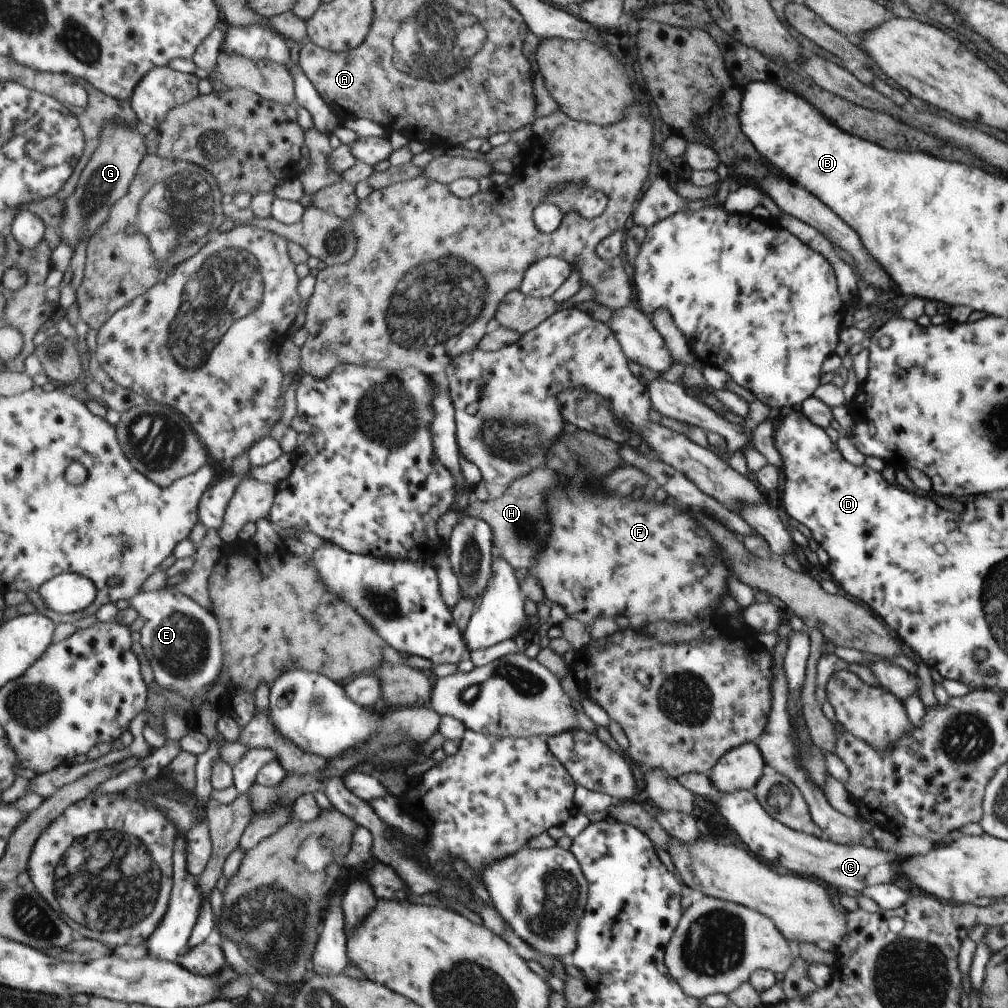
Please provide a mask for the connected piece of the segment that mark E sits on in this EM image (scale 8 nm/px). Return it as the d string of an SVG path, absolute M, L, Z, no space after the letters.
M141 591L128 600L129 606L133 606L135 614L146 618L143 628L137 633L136 640L141 642L141 648L147 653L151 661L157 684L177 691L186 697L196 697L209 685L213 685L219 679L224 663L224 652L221 650L221 630L219 622L211 614L208 608L203 608L190 596L183 592L169 591Z

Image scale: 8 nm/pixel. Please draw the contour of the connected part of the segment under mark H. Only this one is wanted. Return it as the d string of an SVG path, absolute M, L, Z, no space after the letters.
M537 466L537 470L533 470L533 474L527 473L517 477L506 488L494 492L489 500L481 502L471 497L461 510L449 510L445 516L439 518L437 532L439 532L443 541L448 543L453 528L463 518L470 517L485 521L492 532L493 554L498 554L497 557L504 558L505 562L513 567L513 570L517 570L517 568L527 569L527 576L521 584L521 590L525 591L526 598L535 603L539 601L546 602L544 591L541 590L540 583L536 581L530 570L536 554L541 553L547 540L547 534L549 534L547 512L545 512L545 506L543 506L543 490L547 490L549 486L553 486L559 480L561 480L559 476L555 480L555 472L551 472L543 466Z

